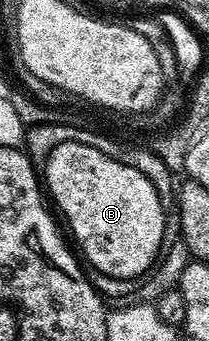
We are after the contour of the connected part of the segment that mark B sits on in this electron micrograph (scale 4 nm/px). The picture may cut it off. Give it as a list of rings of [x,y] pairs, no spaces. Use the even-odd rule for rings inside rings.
[[[70,140],[52,150],[45,171],[46,191],[49,196],[51,191],[56,206],[63,211],[63,216],[79,243],[78,251],[81,256],[83,251],[82,259],[90,267],[112,276],[113,279],[133,279],[149,273],[151,263],[161,256],[162,234],[167,217],[161,210],[161,202],[157,198],[153,182],[149,182],[149,178],[145,178],[141,170],[133,170],[133,166],[125,166],[124,161],[114,160],[93,146]]]

